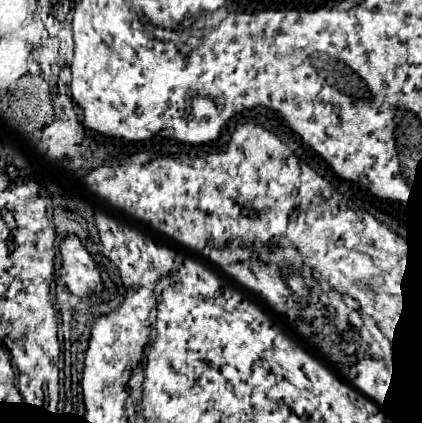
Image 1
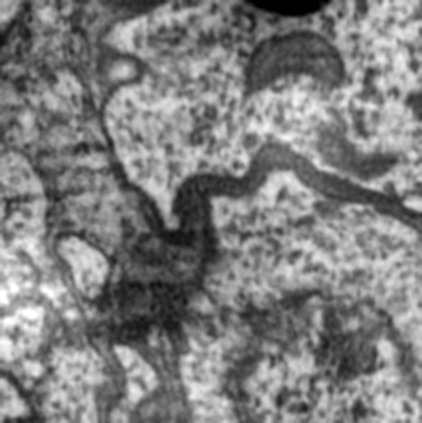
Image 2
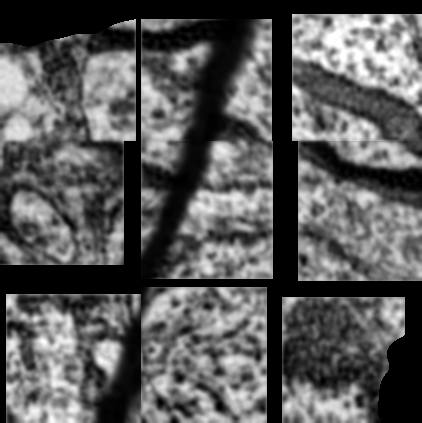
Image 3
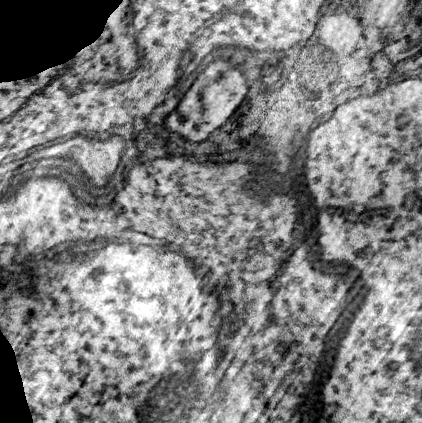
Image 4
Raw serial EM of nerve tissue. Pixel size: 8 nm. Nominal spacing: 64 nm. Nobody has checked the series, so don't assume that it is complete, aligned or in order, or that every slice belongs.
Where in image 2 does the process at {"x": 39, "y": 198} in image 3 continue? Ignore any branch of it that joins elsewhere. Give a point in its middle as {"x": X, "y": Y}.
{"x": 90, "y": 270}

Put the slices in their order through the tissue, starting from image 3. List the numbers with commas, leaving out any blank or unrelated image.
3, 1, 4, 2

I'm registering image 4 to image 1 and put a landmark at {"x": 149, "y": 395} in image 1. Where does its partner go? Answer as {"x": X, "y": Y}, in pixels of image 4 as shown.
{"x": 24, "y": 261}

